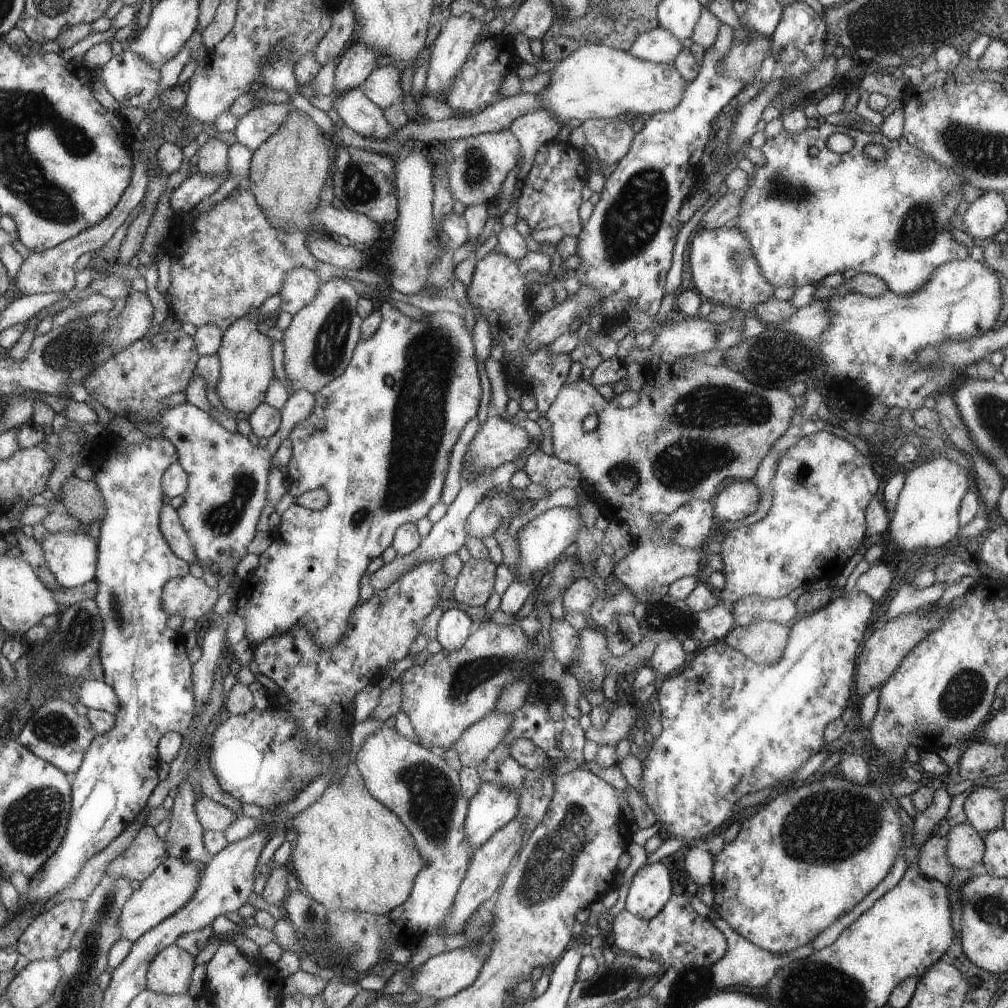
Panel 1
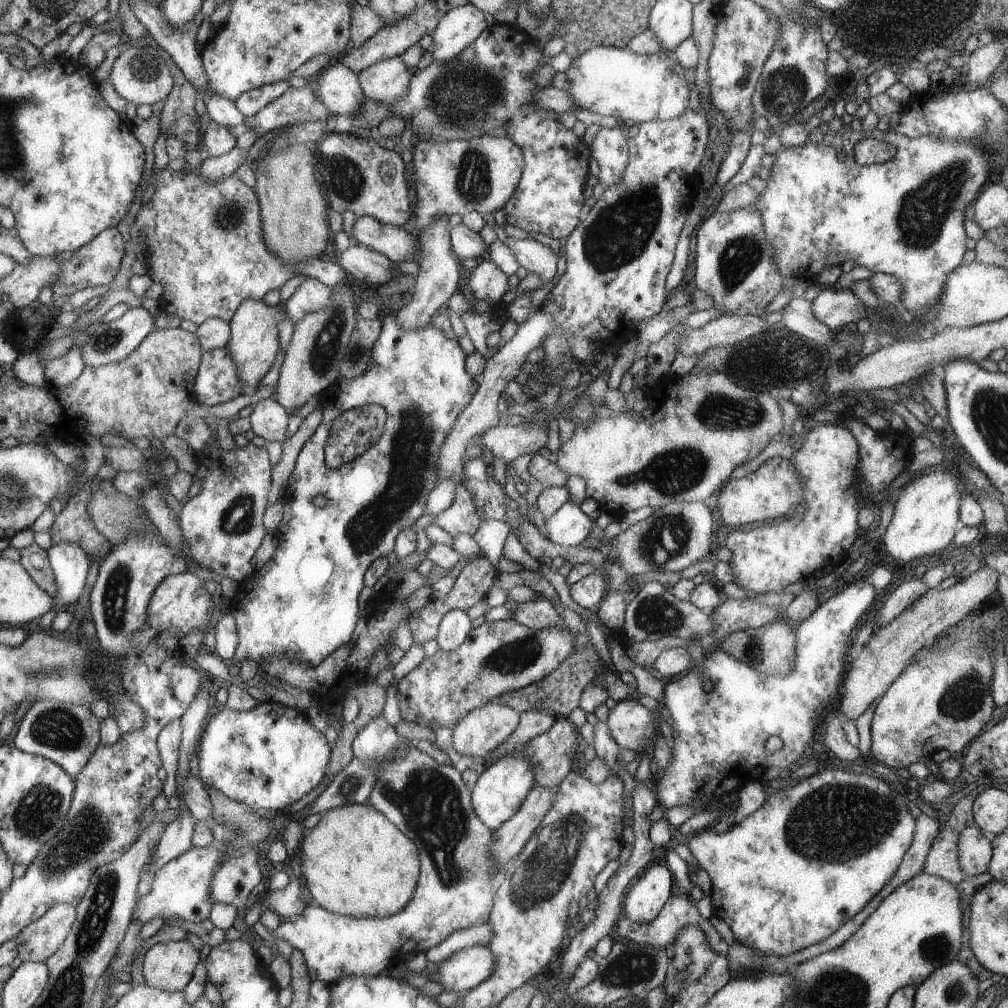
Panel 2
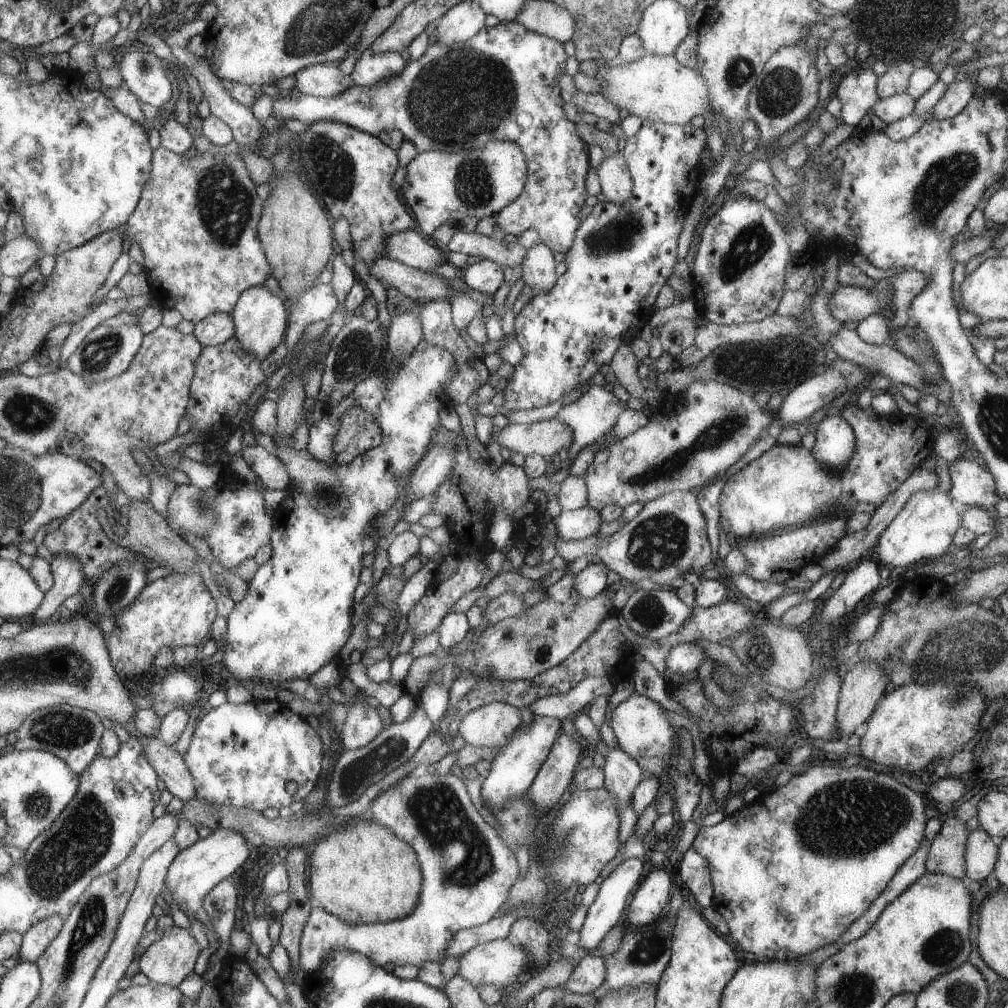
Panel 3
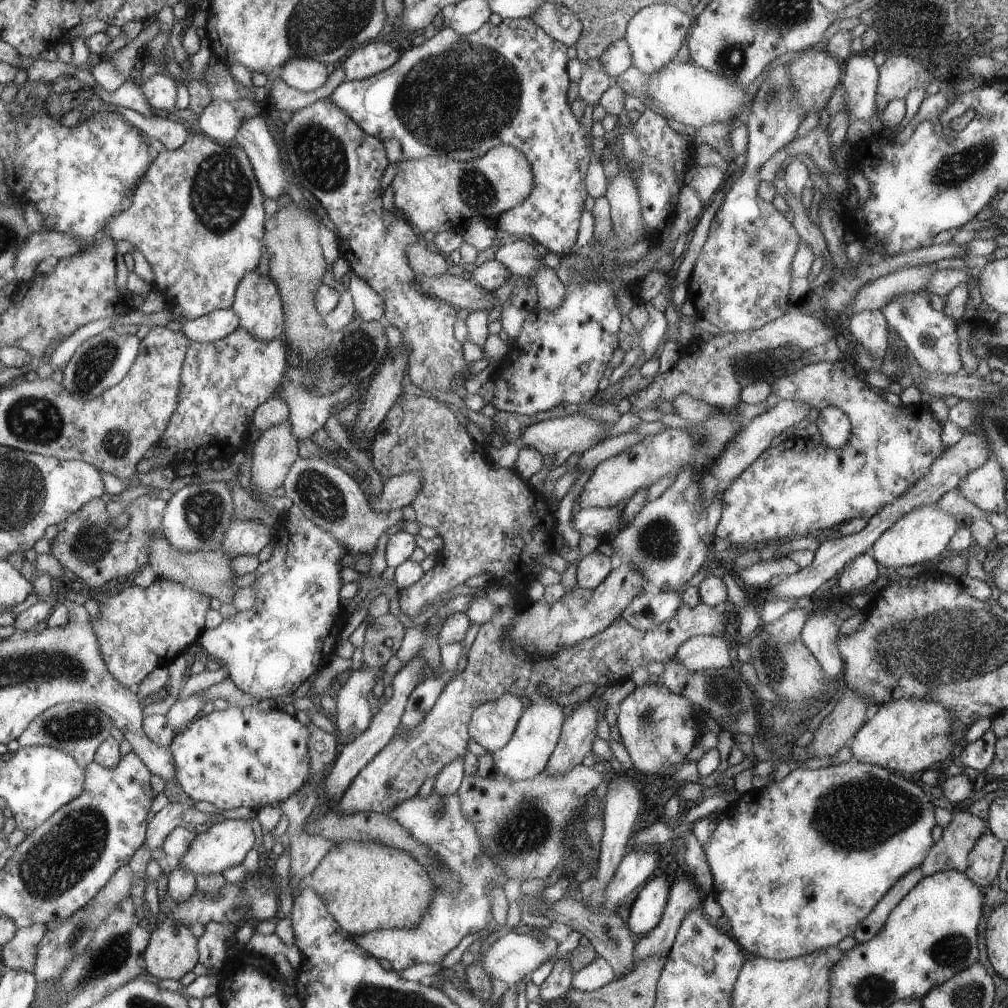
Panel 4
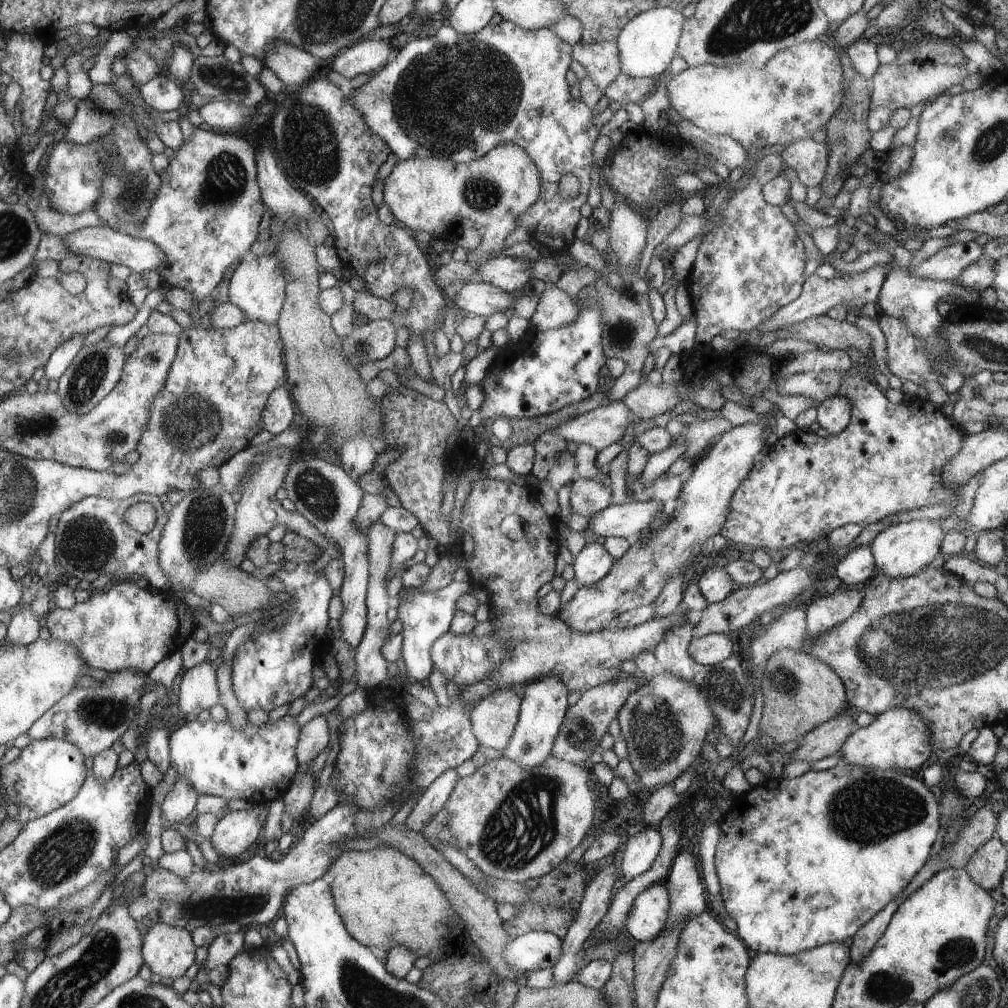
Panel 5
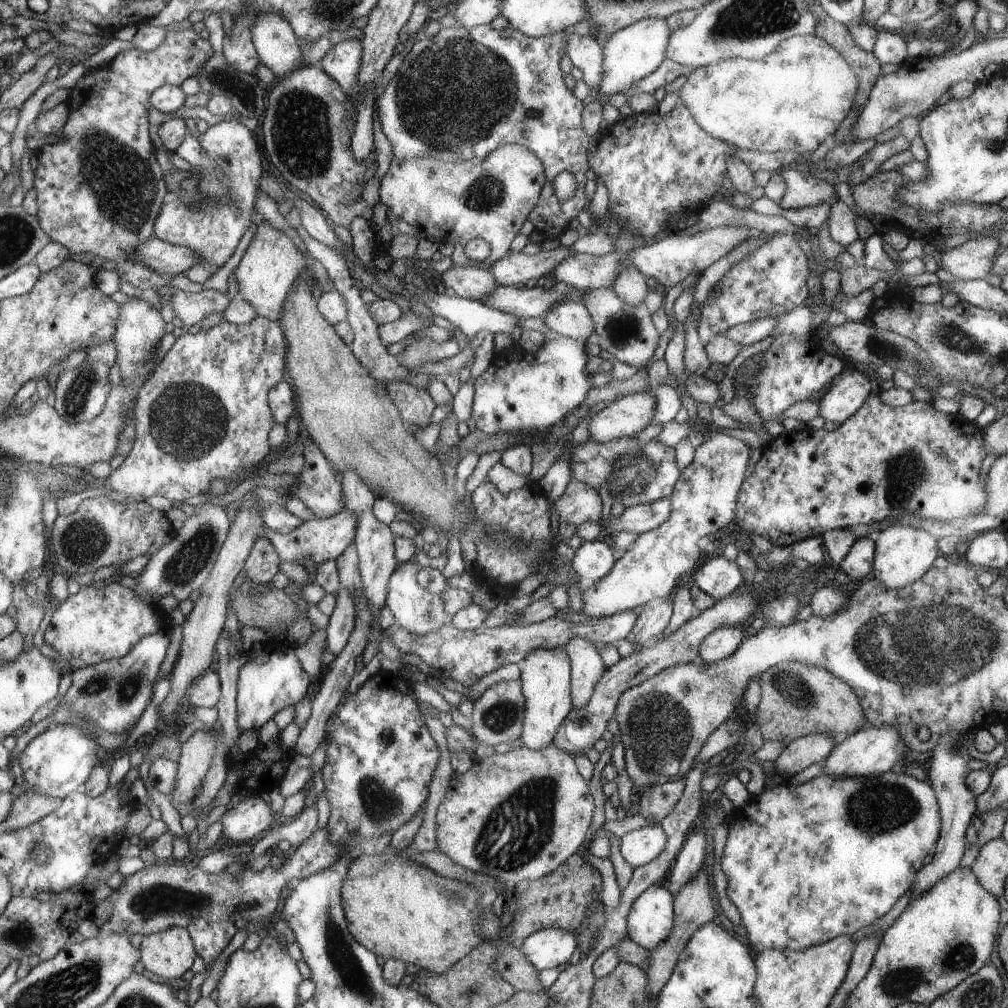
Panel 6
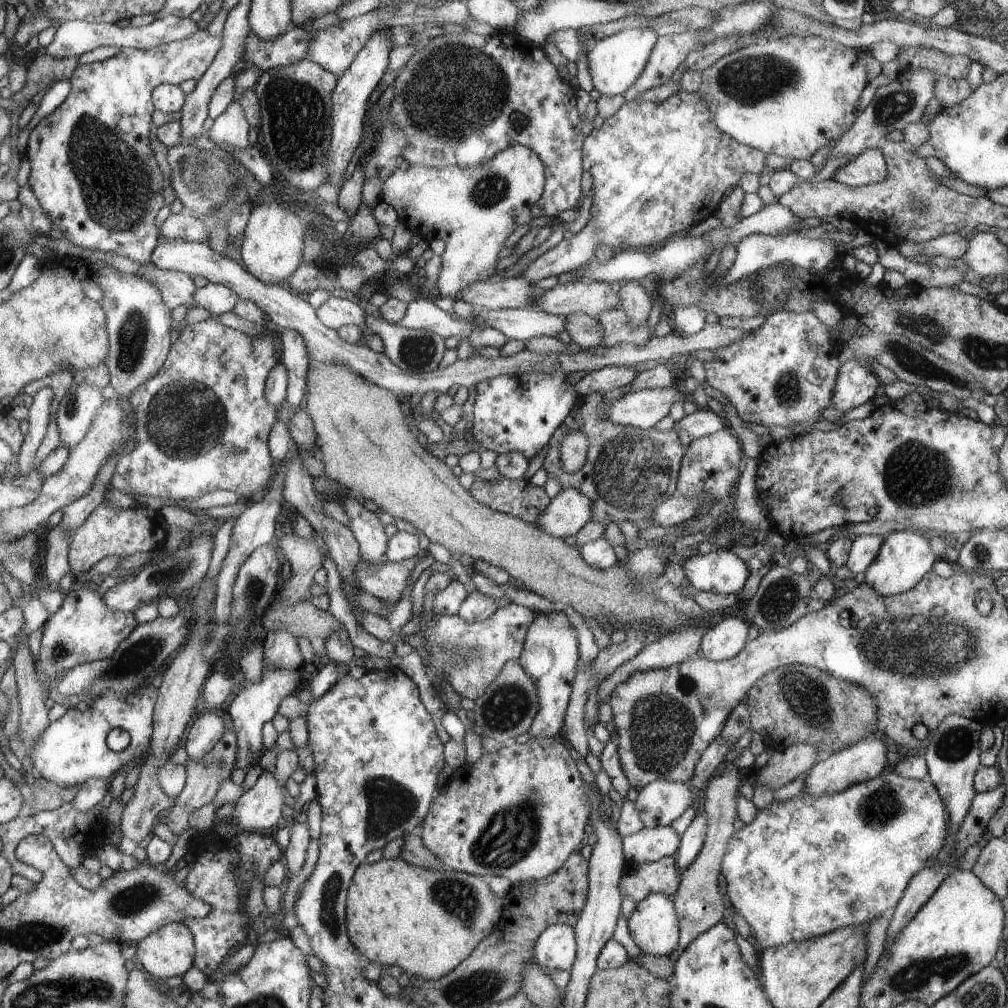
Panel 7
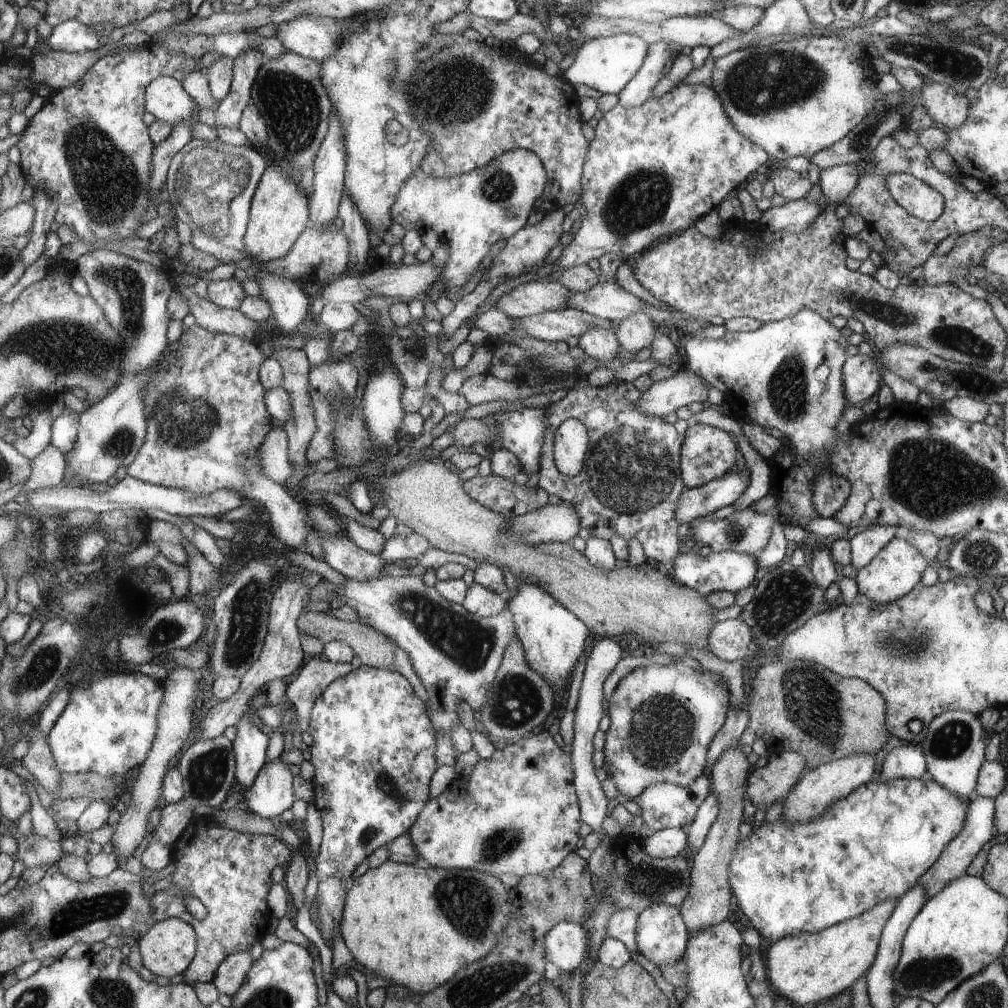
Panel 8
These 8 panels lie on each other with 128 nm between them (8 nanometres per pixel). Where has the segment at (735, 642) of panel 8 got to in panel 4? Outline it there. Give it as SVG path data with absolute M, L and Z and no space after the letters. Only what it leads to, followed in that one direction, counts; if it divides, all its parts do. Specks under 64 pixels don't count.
M722 634L696 635L678 647L675 658L686 668L698 672L728 668L732 665L728 652L730 648Z

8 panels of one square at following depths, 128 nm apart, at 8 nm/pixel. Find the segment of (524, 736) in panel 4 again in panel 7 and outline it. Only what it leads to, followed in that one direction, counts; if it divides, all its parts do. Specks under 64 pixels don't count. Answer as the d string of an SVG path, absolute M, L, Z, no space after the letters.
M535 609L530 610L538 613L535 614L532 624L528 627L525 634L524 650L521 651L518 658L524 672L534 681L539 696L540 710L531 724L529 733L532 737L554 736L556 732L560 733L560 730L562 730L562 722L565 722L565 712L567 711L566 706L569 706L568 700L571 699L570 692L573 692L573 688L570 688L570 682L572 682L574 676L577 676L578 640L576 640L576 630L570 624L570 620L564 611L546 612L536 611Z

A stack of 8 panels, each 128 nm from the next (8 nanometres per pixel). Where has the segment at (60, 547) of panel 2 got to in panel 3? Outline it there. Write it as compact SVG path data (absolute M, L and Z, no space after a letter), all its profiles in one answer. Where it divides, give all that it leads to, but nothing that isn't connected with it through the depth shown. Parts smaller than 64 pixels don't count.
M60 552L58 556L53 557L50 568L54 583L50 591L45 593L41 606L30 616L29 621L32 623L47 623L56 612L59 612L64 601L76 597L84 585L89 583L86 574L80 568L78 558L66 552Z

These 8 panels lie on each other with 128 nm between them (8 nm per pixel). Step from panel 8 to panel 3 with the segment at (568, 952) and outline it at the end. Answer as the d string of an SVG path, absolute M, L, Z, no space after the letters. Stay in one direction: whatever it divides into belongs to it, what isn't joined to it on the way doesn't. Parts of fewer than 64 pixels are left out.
M510 939L479 945L459 958L458 974L478 988L484 984L507 987L528 969L528 954Z

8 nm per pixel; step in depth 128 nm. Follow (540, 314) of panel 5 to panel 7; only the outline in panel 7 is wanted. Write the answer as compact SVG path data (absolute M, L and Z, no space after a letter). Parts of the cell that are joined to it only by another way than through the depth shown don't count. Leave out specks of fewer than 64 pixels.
M584 313L567 315L565 330L578 346L594 353L598 348L608 347L605 344L605 330L597 318Z

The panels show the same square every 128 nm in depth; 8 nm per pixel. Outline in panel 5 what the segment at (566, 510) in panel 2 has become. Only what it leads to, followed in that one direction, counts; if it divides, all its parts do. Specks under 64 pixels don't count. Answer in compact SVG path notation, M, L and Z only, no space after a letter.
M628 501L626 504L612 504L609 508L594 514L588 527L602 538L628 539L648 530L656 522L656 518L662 516L663 507L665 504L660 501Z

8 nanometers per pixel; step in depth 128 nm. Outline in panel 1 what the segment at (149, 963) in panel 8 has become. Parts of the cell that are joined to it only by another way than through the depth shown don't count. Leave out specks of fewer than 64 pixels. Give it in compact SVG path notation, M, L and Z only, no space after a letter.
M172 944L161 951L150 964L148 988L158 994L178 995L188 993L190 976L194 970L194 955Z

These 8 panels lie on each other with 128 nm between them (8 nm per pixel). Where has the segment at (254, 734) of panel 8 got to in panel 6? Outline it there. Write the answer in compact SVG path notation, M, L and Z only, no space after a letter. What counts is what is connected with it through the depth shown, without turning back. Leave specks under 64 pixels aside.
M286 642L284 648L263 649L252 662L244 662L237 681L237 722L241 733L258 730L287 706L296 705L310 690L310 676L302 670L296 656L296 645Z

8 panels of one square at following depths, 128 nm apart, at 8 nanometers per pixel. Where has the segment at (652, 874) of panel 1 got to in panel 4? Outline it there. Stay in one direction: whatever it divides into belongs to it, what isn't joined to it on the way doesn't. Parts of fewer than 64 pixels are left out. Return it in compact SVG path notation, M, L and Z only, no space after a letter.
M662 876L648 880L630 906L625 922L628 928L638 936L648 935L661 922L660 918L664 918L662 912L668 906L666 898L669 898L668 882Z

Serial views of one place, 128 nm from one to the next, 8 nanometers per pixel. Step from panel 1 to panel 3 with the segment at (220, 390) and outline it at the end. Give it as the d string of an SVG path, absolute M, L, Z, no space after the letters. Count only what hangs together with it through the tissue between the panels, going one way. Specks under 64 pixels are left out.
M266 286L251 287L242 292L230 316L234 324L234 338L248 354L252 354L258 360L266 360L266 356L270 356L276 350L276 347L285 340L284 336L289 327L287 303L276 294L272 294Z

